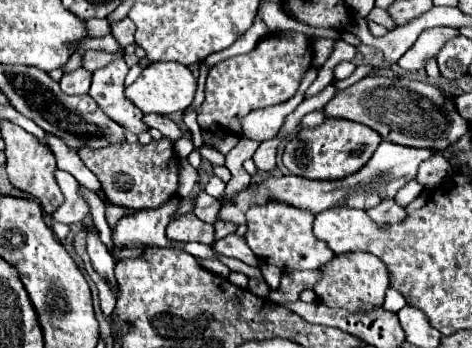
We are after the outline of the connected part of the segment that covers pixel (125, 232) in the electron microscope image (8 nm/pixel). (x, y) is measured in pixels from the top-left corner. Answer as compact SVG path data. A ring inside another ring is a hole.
M180 197L168 199L164 205L156 209L142 209L132 215L122 217L112 233L112 241L116 245L158 245L166 248L168 243L184 245L184 242L170 241L166 237L166 225L170 223L172 215L180 209Z

